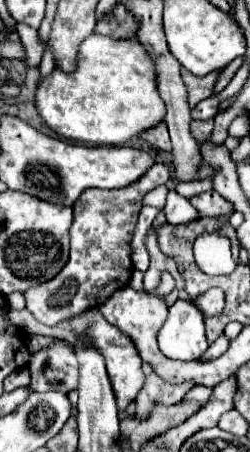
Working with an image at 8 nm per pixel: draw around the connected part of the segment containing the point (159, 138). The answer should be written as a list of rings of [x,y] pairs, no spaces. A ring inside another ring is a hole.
[[[159,123],[155,129],[149,129],[149,131],[141,133],[139,137],[149,141],[155,149],[171,153],[171,141],[169,141],[169,133],[167,133],[167,125],[165,123]]]

